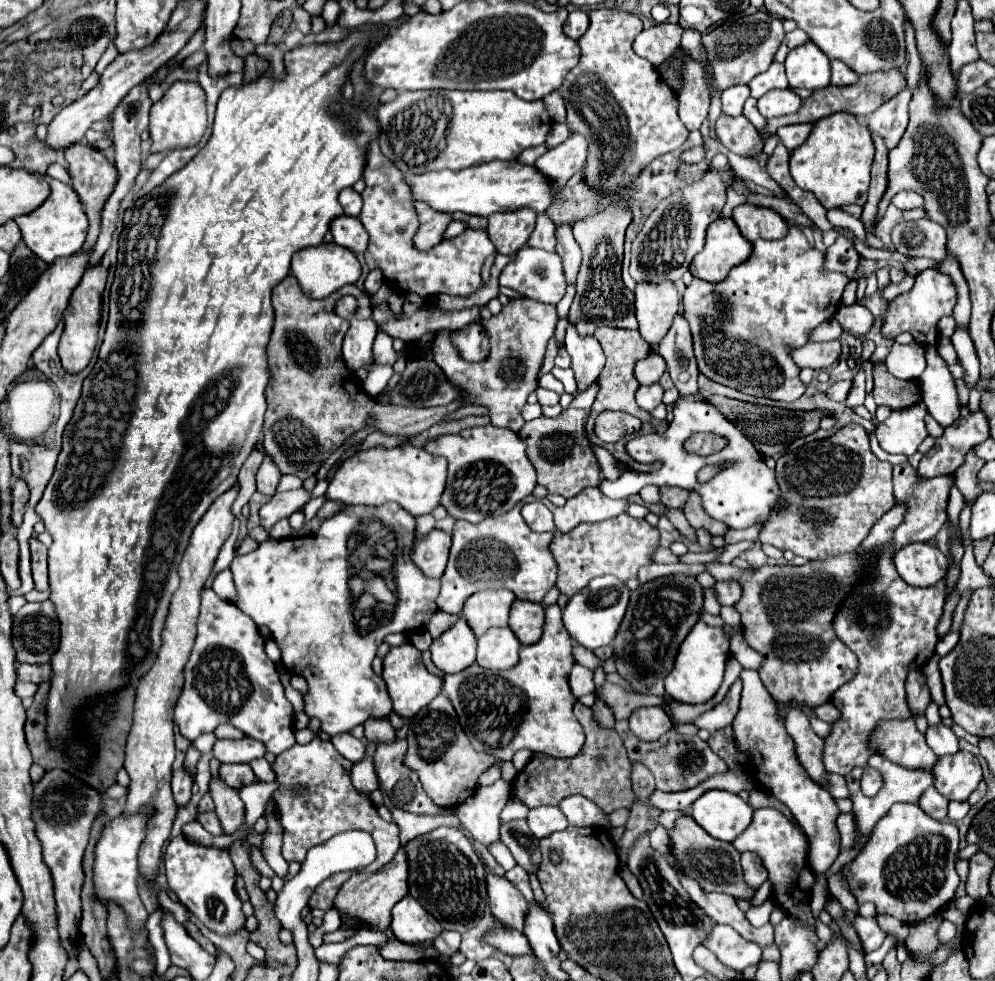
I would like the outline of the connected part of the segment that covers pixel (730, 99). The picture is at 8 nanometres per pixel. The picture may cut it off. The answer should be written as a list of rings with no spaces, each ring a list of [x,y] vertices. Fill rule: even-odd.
[[[733,86],[731,90],[725,90],[721,94],[723,100],[723,112],[729,116],[739,116],[743,112],[743,104],[749,98],[747,86]]]

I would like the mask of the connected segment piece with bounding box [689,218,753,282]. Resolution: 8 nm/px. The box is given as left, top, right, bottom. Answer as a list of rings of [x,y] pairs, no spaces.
[[[719,218],[709,226],[705,248],[693,258],[691,274],[717,282],[723,280],[729,270],[747,260],[753,252],[753,244],[743,238],[737,224],[731,218]]]

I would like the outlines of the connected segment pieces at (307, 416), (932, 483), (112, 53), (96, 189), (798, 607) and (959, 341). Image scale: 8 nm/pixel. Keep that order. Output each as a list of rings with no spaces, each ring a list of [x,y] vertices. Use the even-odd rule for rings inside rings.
[[[291,274],[273,288],[275,324],[267,344],[271,378],[265,390],[267,412],[263,424],[263,446],[283,474],[295,474],[301,480],[317,474],[321,464],[325,464],[353,432],[363,430],[371,420],[375,422],[375,430],[383,434],[417,436],[433,424],[439,424],[445,414],[465,404],[463,400],[455,400],[453,404],[437,408],[397,408],[377,404],[369,394],[365,394],[361,382],[341,360],[341,342],[349,330],[349,320],[339,318],[333,308],[345,294],[359,300],[357,318],[371,318],[371,300],[355,284],[347,284],[323,300],[307,298]]]
[[[909,462],[893,466],[893,484],[895,484],[895,500],[899,504],[909,504],[909,512],[905,514],[903,524],[895,530],[893,536],[893,546],[895,550],[901,550],[905,544],[913,544],[913,542],[927,542],[931,540],[947,522],[947,498],[949,498],[949,490],[955,482],[953,474],[947,476],[937,476],[931,480],[921,480],[917,476],[917,472],[911,468]]]
[[[110,42],[107,50],[105,50],[103,56],[100,58],[99,62],[95,67],[95,71],[102,75],[105,68],[117,57],[119,53],[115,48],[114,42]]]
[[[75,144],[73,148],[67,148],[65,150],[65,160],[67,160],[67,172],[71,176],[71,186],[77,192],[79,200],[83,202],[85,214],[89,218],[89,236],[87,236],[87,240],[83,244],[83,250],[89,250],[89,248],[95,246],[95,240],[99,236],[101,208],[103,208],[105,200],[109,198],[109,192],[113,190],[113,180],[117,180],[117,170],[101,152],[97,152],[89,144]]]
[[[857,552],[829,556],[827,560],[811,560],[803,566],[761,566],[757,570],[743,570],[717,562],[707,564],[707,572],[711,572],[717,580],[735,580],[741,584],[743,596],[735,604],[735,608],[741,614],[743,636],[747,644],[763,656],[759,676],[775,702],[785,706],[789,702],[799,702],[807,708],[817,708],[829,702],[837,688],[857,674],[857,656],[853,656],[853,652],[841,640],[837,640],[837,634],[833,630],[833,618],[841,608],[845,596],[849,596],[853,588],[857,588],[859,582],[869,576],[873,564],[873,556]]]
[[[955,328],[953,336],[953,346],[957,350],[957,356],[959,356],[959,362],[963,364],[965,368],[965,382],[967,386],[975,386],[977,380],[979,380],[979,360],[977,360],[977,354],[975,354],[975,346],[973,346],[973,340],[969,336],[969,330],[967,328]]]

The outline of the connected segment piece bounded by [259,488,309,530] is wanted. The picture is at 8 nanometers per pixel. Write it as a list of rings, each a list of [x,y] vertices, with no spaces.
[[[305,488],[291,490],[291,492],[277,492],[273,498],[269,498],[267,504],[259,510],[259,520],[265,530],[271,530],[275,522],[281,518],[291,516],[299,506],[309,502],[309,492]]]

